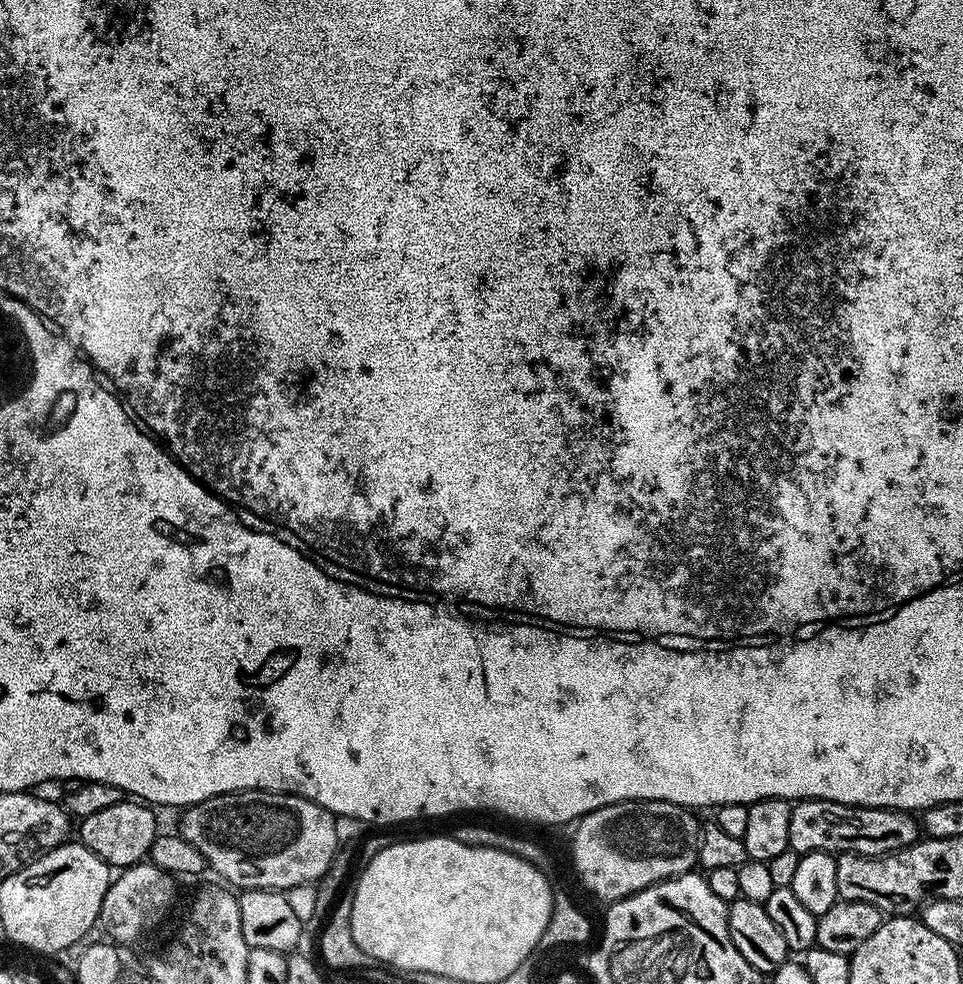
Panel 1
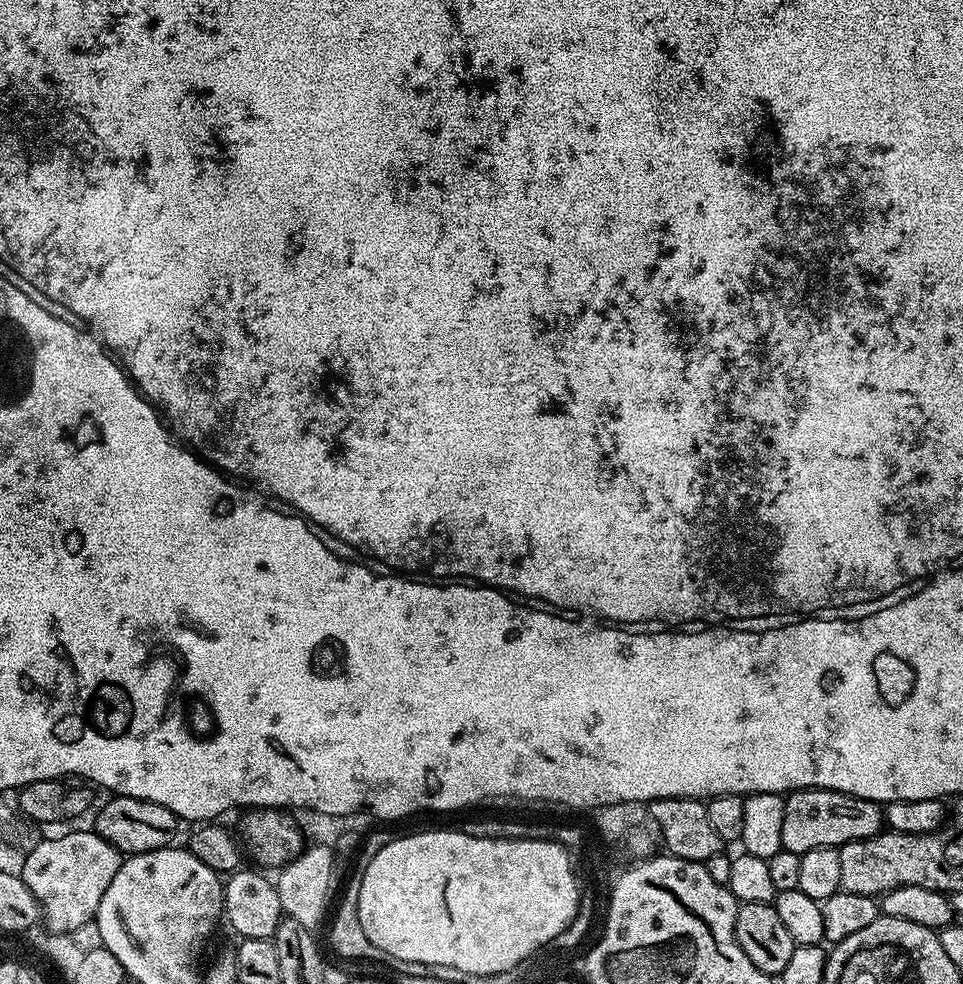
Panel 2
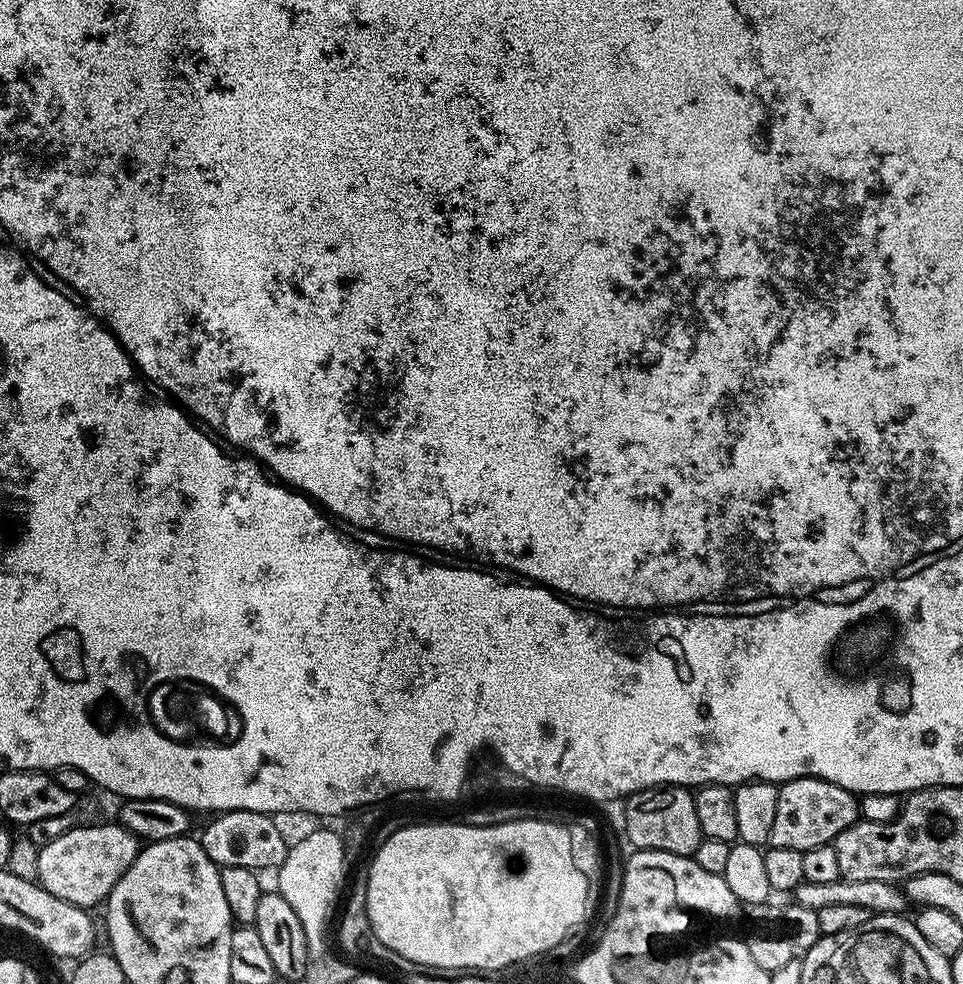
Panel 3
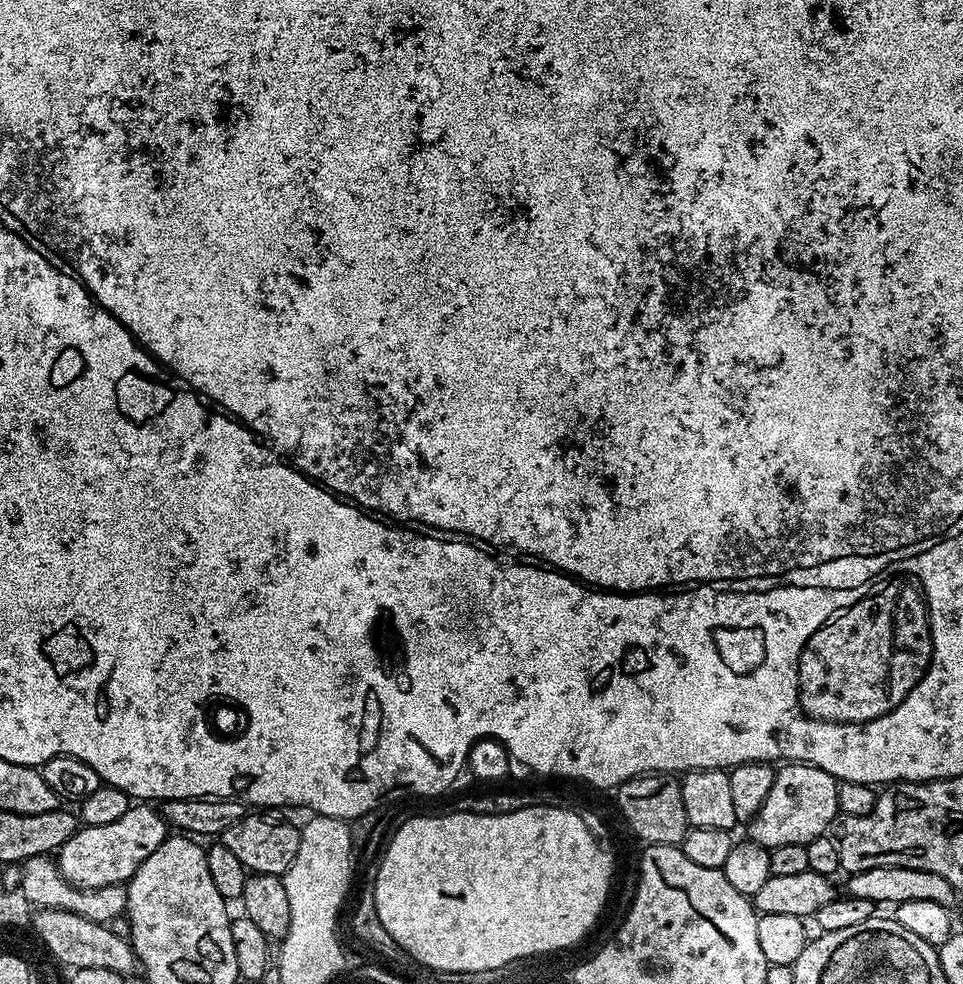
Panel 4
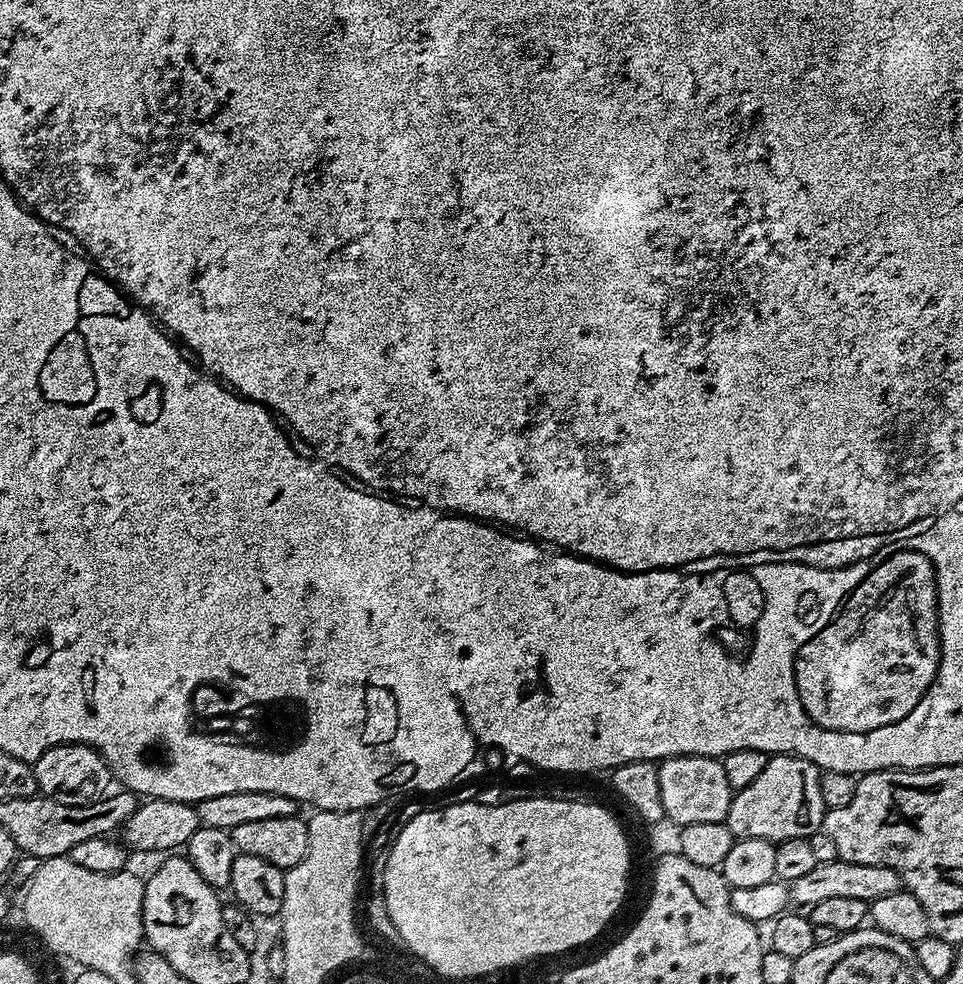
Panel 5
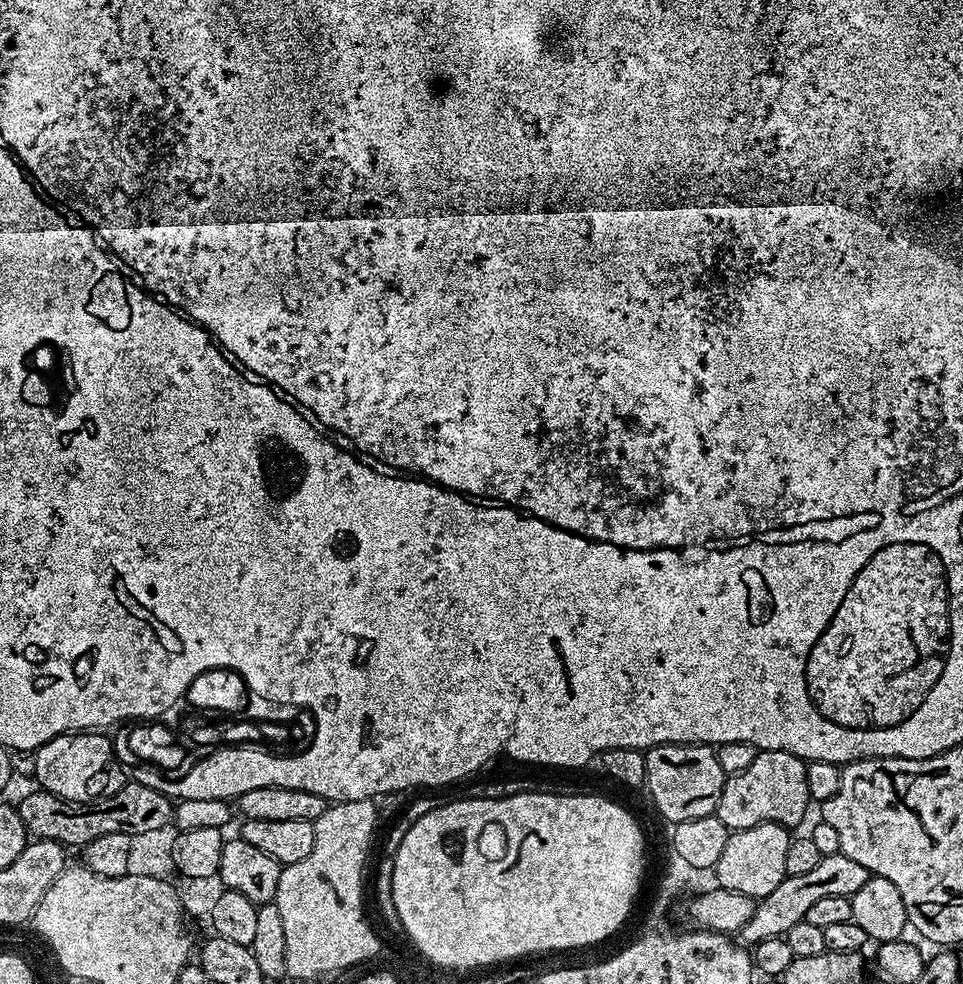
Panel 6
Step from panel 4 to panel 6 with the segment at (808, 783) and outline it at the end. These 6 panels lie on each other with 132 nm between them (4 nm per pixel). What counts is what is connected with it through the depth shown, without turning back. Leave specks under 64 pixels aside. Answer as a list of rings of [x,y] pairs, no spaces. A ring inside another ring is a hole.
[[[757,751],[754,763],[749,768],[742,770],[742,774],[727,777],[722,786],[722,798],[718,798],[716,817],[732,832],[746,830],[750,826],[759,824],[783,824],[793,826],[804,820],[808,812],[810,801],[806,790],[806,763],[799,756],[789,752]]]

